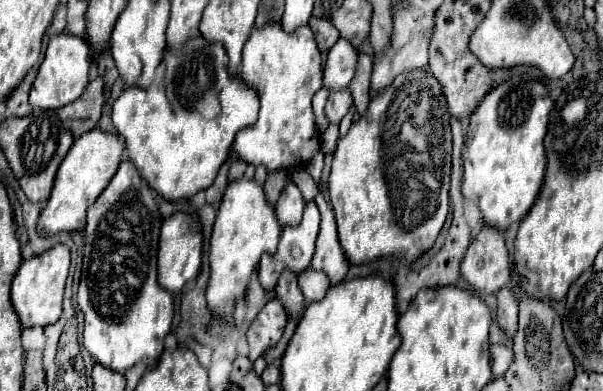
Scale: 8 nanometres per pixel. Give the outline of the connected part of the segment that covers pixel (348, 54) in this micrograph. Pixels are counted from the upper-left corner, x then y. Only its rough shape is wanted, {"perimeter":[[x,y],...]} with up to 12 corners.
{"perimeter":[[339,39],[328,52],[323,85],[331,91],[351,83],[357,51]]}

